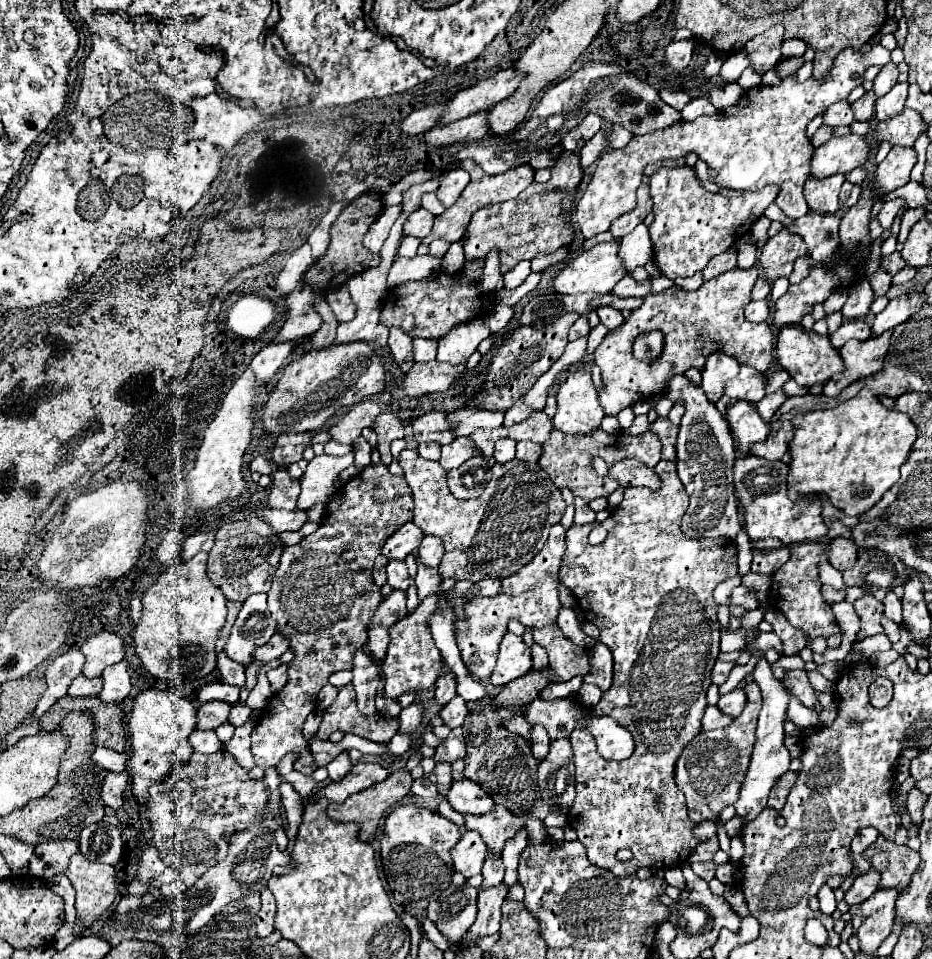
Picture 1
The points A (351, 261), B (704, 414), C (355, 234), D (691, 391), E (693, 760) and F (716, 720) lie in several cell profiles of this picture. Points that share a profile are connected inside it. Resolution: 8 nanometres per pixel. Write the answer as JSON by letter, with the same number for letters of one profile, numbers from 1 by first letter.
{"A":1,"B":2,"C":1,"D":2,"E":3,"F":4}

